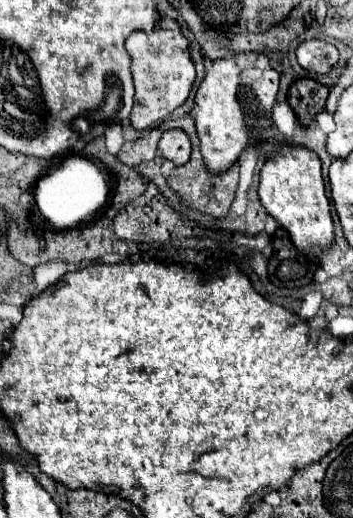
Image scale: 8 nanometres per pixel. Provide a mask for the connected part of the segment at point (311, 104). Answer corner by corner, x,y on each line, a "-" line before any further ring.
308,77
298,79
288,91
288,103
304,125
308,125
324,109
326,97
328,87

